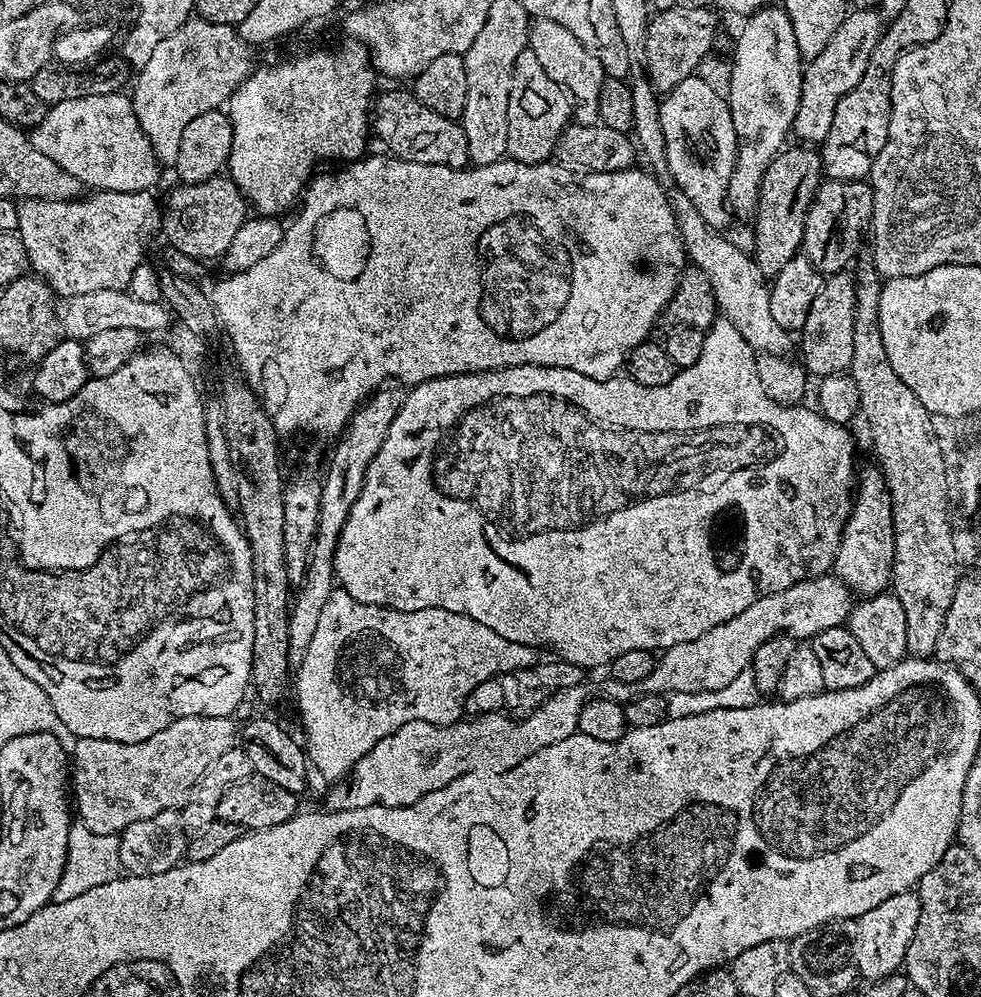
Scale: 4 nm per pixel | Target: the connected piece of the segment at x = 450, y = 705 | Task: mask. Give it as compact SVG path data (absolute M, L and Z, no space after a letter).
M334 590L322 606L322 618L318 618L318 630L314 630L314 638L310 638L310 646L304 652L302 662L298 665L297 674L294 676L294 696L296 692L296 704L300 707L300 720L304 723L303 743L306 745L306 755L309 765L316 768L328 779L328 782L340 782L351 773L353 766L360 761L370 749L382 742L386 734L398 730L398 726L406 726L406 722L415 720L431 720L433 722L455 722L461 719L464 703L468 700L468 695L475 690L479 684L484 684L487 680L495 681L503 672L512 672L515 668L525 668L537 663L537 649L510 642L502 638L502 634L494 634L490 626L482 626L482 622L474 622L474 618L462 614L454 614L450 610L441 608L427 608L426 610L414 610L413 612L403 612L393 608L383 608L373 604L363 604L343 590Z

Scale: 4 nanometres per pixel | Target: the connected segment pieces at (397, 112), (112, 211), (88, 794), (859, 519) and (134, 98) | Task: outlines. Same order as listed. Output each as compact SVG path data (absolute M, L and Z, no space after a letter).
M411 91L382 92L375 97L370 124L391 155L397 160L434 166L463 169L469 167L466 134L461 124L442 114L434 114L434 110L430 110L430 106L422 106L422 102L418 102L418 98Z
M93 191L75 200L21 200L18 210L19 236L28 251L31 271L39 276L57 297L90 294L90 290L125 291L135 268L144 256L144 215L148 212L148 192Z
M191 716L170 722L158 734L142 742L114 742L106 738L79 738L70 749L70 792L79 823L85 824L94 834L114 836L126 830L133 822L154 818L162 810L179 809L190 786L226 754L238 740L238 724L232 716Z
M879 467L861 475L854 492L852 512L844 523L844 533L836 551L834 575L857 597L879 596L891 585L894 562L894 522L892 499Z
M200 17L190 18L165 41L158 42L152 57L135 75L132 84L134 90L130 92L130 99L135 117L138 118L143 133L150 139L156 160L163 167L175 167L179 143L182 142L182 132L186 130L187 123L193 118L198 118L200 114L215 112L221 106L227 105L236 87L252 75L254 71L252 52L254 52L253 45L246 43L233 25L215 24Z

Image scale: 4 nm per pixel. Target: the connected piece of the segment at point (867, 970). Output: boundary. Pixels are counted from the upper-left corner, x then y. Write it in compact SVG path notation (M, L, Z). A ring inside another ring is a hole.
M909 890L886 898L886 902L878 902L874 910L866 910L866 914L856 917L856 932L851 933L852 949L856 971L863 979L865 976L865 981L881 980L903 969L906 950L910 950L914 930L918 930L919 913L920 893Z

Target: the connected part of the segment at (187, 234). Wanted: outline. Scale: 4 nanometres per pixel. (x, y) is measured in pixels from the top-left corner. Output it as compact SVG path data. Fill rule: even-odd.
M221 174L206 182L180 184L180 244L170 247L201 262L219 261L234 234L249 219L250 205L240 188L227 175Z

